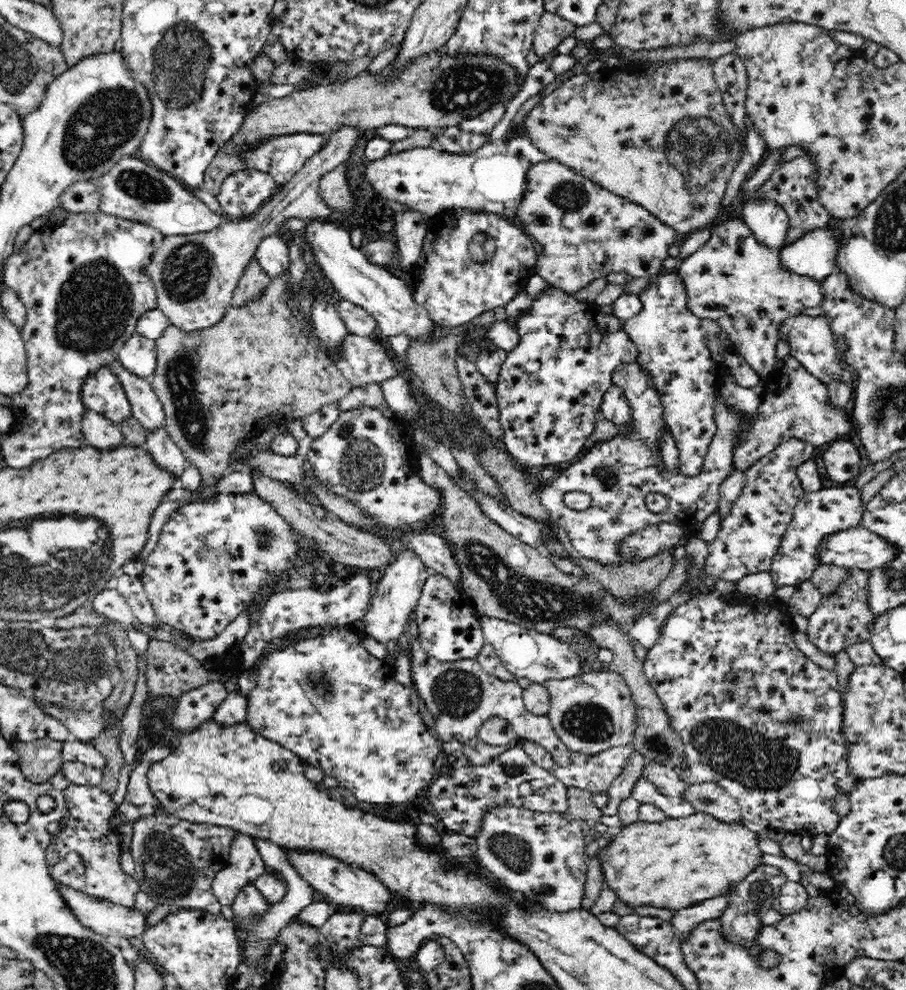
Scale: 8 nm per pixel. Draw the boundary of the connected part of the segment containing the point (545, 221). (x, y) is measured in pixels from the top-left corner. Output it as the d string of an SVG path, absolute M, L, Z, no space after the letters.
M556 160L528 168L524 199L516 206L516 223L542 245L535 268L551 287L573 295L596 278L627 272L634 278L665 272L664 261L677 232L648 209L616 196Z

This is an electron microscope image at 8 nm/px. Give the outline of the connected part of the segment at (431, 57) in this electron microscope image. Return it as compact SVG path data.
M439 49L425 53L424 56L413 57L408 64L397 65L396 68L388 68L380 74L371 74L369 70L361 71L356 78L336 84L328 81L328 86L315 86L312 90L300 90L304 94L292 94L283 98L270 98L261 105L254 105L246 113L243 124L232 139L224 142L213 162L204 172L203 189L216 197L224 180L235 172L248 170L246 163L242 161L242 152L246 152L252 146L258 146L258 142L270 139L272 136L284 136L284 134L334 134L340 128L358 128L360 132L368 129L378 129L388 124L398 124L412 130L450 128L460 124L463 120L475 119L490 110L495 104L508 102L513 99L524 83L524 77L517 76L515 68L506 64L499 56L479 56L479 53L457 53L456 56L445 56Z

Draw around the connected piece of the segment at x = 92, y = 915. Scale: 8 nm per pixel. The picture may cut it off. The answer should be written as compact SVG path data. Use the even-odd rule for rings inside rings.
M57 886L67 905L80 924L96 934L130 938L140 936L148 927L146 915L136 908L126 908L113 902L98 899L72 887Z

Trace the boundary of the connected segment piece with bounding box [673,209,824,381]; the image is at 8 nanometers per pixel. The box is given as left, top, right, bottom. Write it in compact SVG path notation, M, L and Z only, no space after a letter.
M732 209L731 211L728 210L719 217L719 219L712 225L710 240L708 240L705 245L700 246L694 254L690 254L690 256L683 258L681 262L679 270L673 271L678 272L680 278L684 281L684 286L686 287L687 292L686 308L690 309L690 312L694 314L694 316L716 321L723 332L728 336L728 340L734 344L734 348L737 349L740 355L744 357L744 360L746 360L746 362L759 374L762 381L771 377L772 372L779 361L778 357L776 357L776 344L778 344L778 340L780 340L780 333L778 333L778 330L780 330L780 324L782 324L786 318L792 318L792 316L802 314L806 308L816 308L816 306L820 306L820 302L824 300L824 293L822 293L820 283L818 281L812 280L812 278L808 276L788 272L785 268L782 268L782 265L780 265L780 252L774 253L770 251L768 246L758 244L758 242L755 241L752 231L741 219L740 209Z

